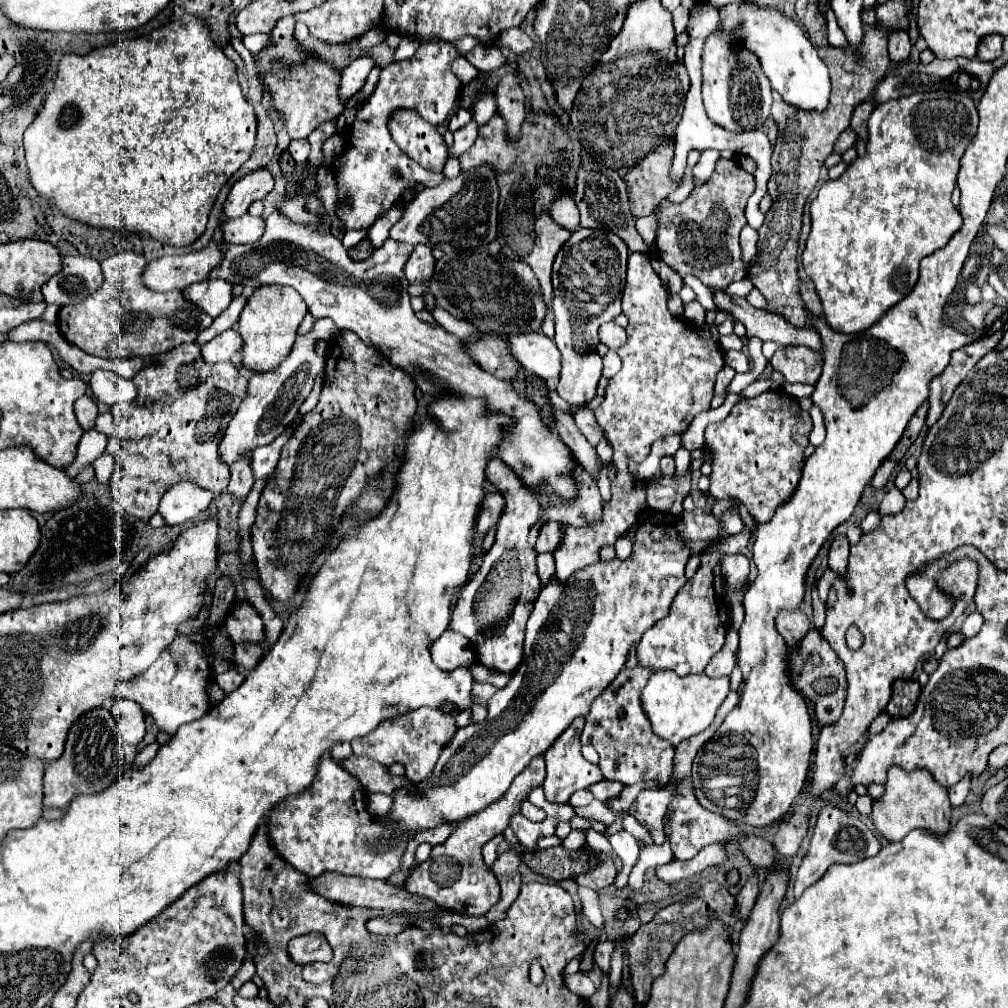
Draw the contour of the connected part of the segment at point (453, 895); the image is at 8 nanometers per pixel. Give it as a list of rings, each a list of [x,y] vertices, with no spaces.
[[[536,756],[528,764],[528,770],[516,776],[516,782],[512,782],[508,794],[504,794],[500,802],[494,802],[492,806],[488,806],[488,810],[482,810],[480,814],[474,814],[472,818],[468,818],[468,822],[460,822],[460,826],[454,828],[452,836],[446,842],[436,844],[432,848],[432,854],[426,862],[412,868],[408,880],[404,882],[404,890],[428,898],[436,906],[456,914],[484,916],[498,902],[500,886],[492,870],[488,870],[482,860],[482,846],[496,834],[504,834],[504,830],[508,828],[508,818],[518,812],[518,806],[522,800],[526,800],[528,790],[542,786],[544,778],[546,778],[544,758]]]

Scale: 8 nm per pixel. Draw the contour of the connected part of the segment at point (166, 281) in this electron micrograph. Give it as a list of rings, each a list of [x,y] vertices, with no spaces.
[[[210,240],[210,244],[200,252],[190,252],[182,256],[162,256],[150,262],[144,270],[144,284],[160,292],[186,288],[190,284],[206,280],[210,272],[222,264],[222,260],[222,240]]]

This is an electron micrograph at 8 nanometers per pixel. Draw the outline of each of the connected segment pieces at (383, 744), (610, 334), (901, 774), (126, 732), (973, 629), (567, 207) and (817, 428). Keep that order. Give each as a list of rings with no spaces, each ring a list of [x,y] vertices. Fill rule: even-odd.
[[[414,710],[404,718],[396,718],[396,722],[380,724],[376,730],[372,730],[372,734],[364,738],[356,738],[356,742],[352,742],[352,748],[356,756],[366,756],[384,766],[402,764],[406,770],[404,776],[410,782],[418,782],[432,772],[442,746],[452,739],[457,730],[456,720],[450,714],[444,714],[440,710]]]
[[[602,324],[600,326],[600,342],[610,350],[618,350],[626,342],[626,330],[618,324]]]
[[[888,770],[888,782],[884,796],[872,804],[872,822],[876,832],[888,842],[900,842],[910,830],[922,828],[936,836],[944,836],[950,832],[950,802],[948,792],[942,786],[932,782],[932,776],[926,770]]]
[[[116,700],[112,706],[118,732],[126,744],[140,744],[144,738],[144,712],[130,700]]]
[[[972,612],[972,614],[970,614],[966,620],[964,620],[964,624],[962,624],[962,632],[964,632],[964,636],[968,638],[968,636],[978,634],[978,632],[980,632],[980,628],[982,628],[982,622],[984,622],[982,614]]]
[[[564,192],[558,196],[558,200],[552,204],[550,215],[560,226],[574,232],[579,228],[580,214],[572,194]]]
[[[812,404],[810,408],[810,416],[814,420],[814,430],[810,432],[810,444],[812,446],[820,446],[824,442],[824,436],[826,436],[826,430],[824,430],[824,418],[822,418],[822,412],[816,404]]]

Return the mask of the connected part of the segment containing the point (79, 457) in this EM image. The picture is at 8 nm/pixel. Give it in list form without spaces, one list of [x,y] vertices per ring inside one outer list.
[[[94,428],[88,430],[88,432],[84,432],[84,436],[80,438],[80,444],[78,444],[78,454],[76,454],[74,462],[66,468],[66,474],[74,478],[82,468],[86,468],[88,464],[92,464],[98,456],[104,454],[106,442],[108,442],[108,436],[100,434]]]

